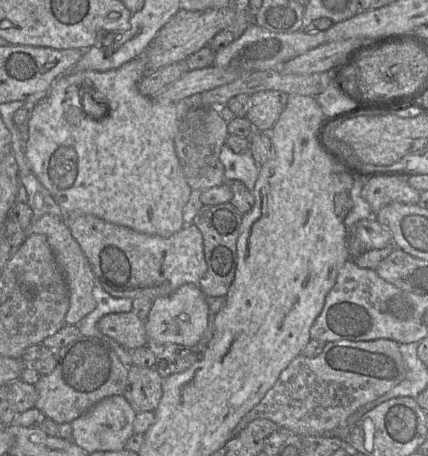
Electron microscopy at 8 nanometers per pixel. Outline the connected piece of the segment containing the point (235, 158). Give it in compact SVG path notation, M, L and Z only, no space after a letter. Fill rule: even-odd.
M225 143L219 159L224 166L226 182L239 180L249 191L253 191L259 175L259 165L254 160L250 147L243 153L234 153Z

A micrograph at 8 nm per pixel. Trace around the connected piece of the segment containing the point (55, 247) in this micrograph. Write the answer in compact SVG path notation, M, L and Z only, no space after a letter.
M45 214L40 218L34 218L33 215L33 222L24 231L26 231L26 238L30 234L43 234L46 236L69 290L69 309L65 315L65 323L67 325L76 325L96 307L96 301L92 295L92 290L95 286L95 276L88 259L78 242L73 238L64 217Z

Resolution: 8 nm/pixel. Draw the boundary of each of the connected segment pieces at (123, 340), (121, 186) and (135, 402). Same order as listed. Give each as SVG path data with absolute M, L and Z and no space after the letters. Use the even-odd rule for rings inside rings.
M132 311L107 314L99 320L97 327L129 351L148 345L145 321Z
M143 53L115 70L106 72L80 71L77 73L63 74L53 83L45 96L37 102L30 112L26 140L26 157L33 173L50 192L54 200L65 213L91 214L106 222L125 226L140 233L167 238L180 231L185 226L183 221L183 209L190 198L192 189L181 171L175 151L174 139L179 124L177 118L177 104L159 104L151 97L143 96L138 90L138 82L149 71L148 58L146 54ZM89 93L99 106L98 119L87 115L82 108L82 97L84 94L89 95Z
M129 367L123 396L136 414L156 410L162 397L162 380L155 368Z

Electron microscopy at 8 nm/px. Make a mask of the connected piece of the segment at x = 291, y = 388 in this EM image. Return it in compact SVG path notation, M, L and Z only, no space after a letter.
M379 338L367 341L336 340L325 343L323 351L314 358L308 358L303 353L299 354L280 373L279 378L277 379L274 386L268 390L268 392L259 402L259 404L244 415L244 417L240 420L236 428L233 430L232 437L235 437L238 433L240 433L251 421L261 418L269 419L275 422L279 426L279 429L281 428L289 430L299 436L322 436L336 432L336 430L341 425L345 425L345 422L347 421L350 415L352 415L354 412L356 412L358 409L368 404L369 402L372 402L377 398L381 397L405 379L408 367L399 350L399 344L400 343L395 340L386 338Z

